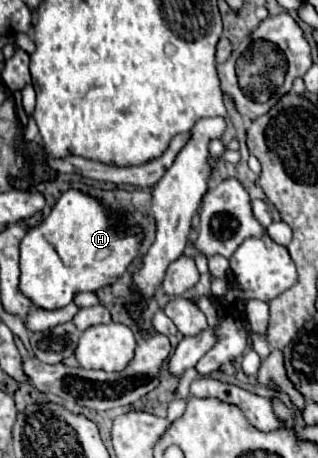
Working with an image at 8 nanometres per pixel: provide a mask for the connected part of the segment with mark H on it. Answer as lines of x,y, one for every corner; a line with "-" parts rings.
68,190
42,224
30,228
22,238
18,288
30,298
34,308
64,308
78,292
96,292
102,286
112,284
136,258
140,240
138,228
124,232
98,200
78,190

